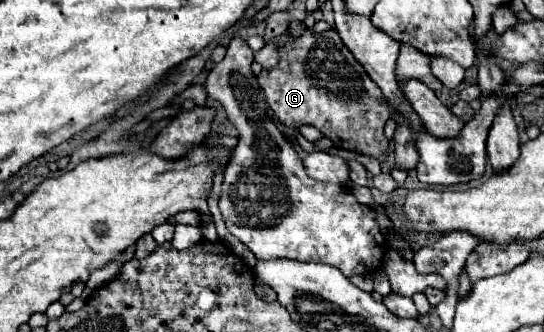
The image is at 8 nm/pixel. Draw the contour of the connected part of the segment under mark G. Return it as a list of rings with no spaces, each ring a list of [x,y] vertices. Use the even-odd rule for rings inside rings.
[[[334,29],[324,33],[304,31],[300,39],[288,39],[278,51],[280,63],[258,75],[266,101],[286,127],[312,125],[330,137],[340,149],[382,159],[388,151],[384,123],[392,117],[380,87],[366,75],[364,67],[346,49]]]

